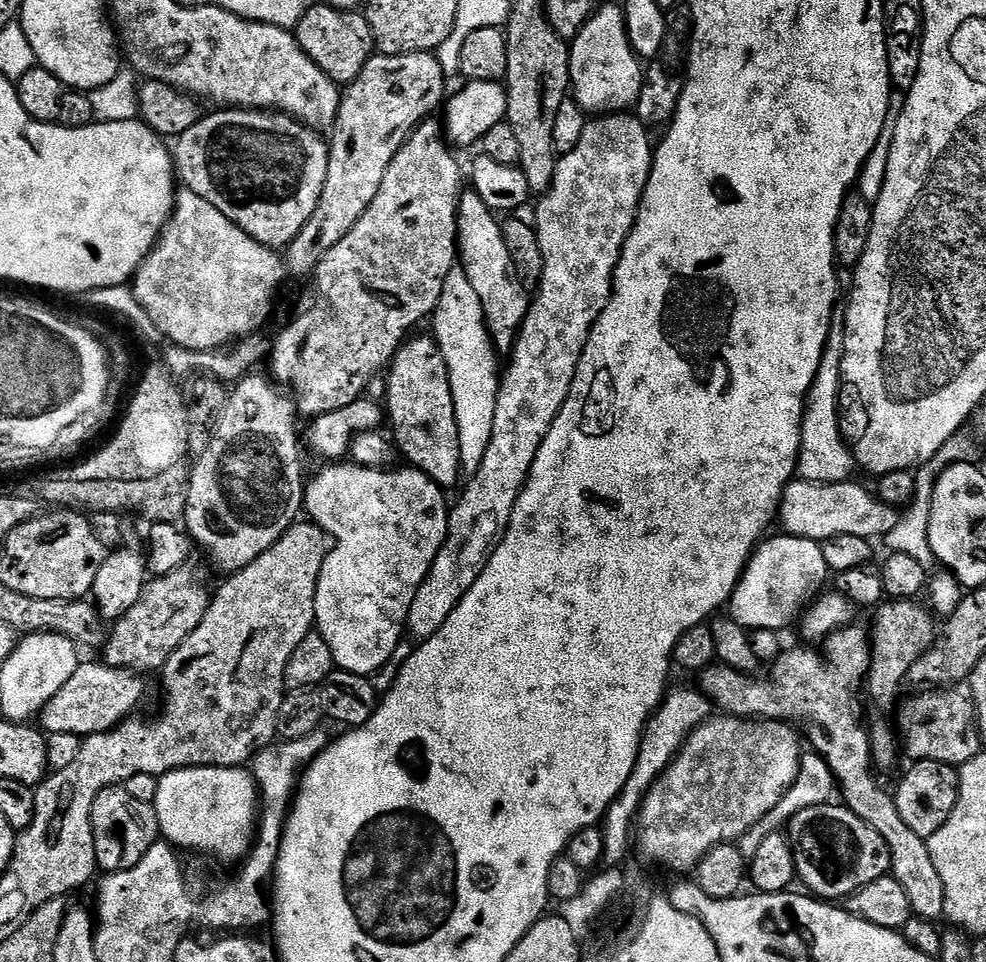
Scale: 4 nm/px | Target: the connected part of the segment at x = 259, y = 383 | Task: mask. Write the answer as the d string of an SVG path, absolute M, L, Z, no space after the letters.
M249 374L235 385L236 388L228 392L228 401L225 409L219 414L215 421L216 429L212 432L212 441L204 448L204 453L193 463L190 468L188 478L188 497L186 498L186 510L182 521L183 527L189 536L192 537L193 545L202 547L208 551L208 556L212 559L212 564L218 571L223 574L231 574L241 572L246 566L250 566L250 562L254 562L254 558L258 558L262 554L266 554L266 550L270 550L270 546L274 546L274 542L278 542L278 538L282 538L282 534L286 534L286 530L290 525L297 523L299 512L304 508L304 490L306 487L306 475L304 476L304 460L300 457L300 446L302 450L302 440L298 435L296 437L296 420L298 421L298 413L296 410L295 399L283 387L277 386L267 375L256 376L257 374Z

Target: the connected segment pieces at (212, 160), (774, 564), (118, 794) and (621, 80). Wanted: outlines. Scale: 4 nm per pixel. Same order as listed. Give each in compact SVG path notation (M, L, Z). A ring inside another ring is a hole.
M231 106L212 111L175 137L174 163L183 187L218 206L259 244L287 249L322 198L329 141L285 112Z
M783 538L784 540L765 539L752 553L752 559L748 561L748 567L744 569L744 575L737 582L732 592L730 601L730 616L744 629L755 630L758 628L774 628L784 630L787 624L797 623L798 617L821 595L820 587L824 579L830 576L830 569L824 557L823 547L815 540L798 540L795 538Z
M123 786L104 788L92 803L92 841L96 863L101 873L130 870L142 862L146 850L161 839L158 818L153 805L130 798Z
M619 3L606 4L593 13L586 26L571 41L569 60L572 96L585 113L594 116L616 114L635 105L644 83L644 68L643 65L641 68L641 61L629 42L624 9Z

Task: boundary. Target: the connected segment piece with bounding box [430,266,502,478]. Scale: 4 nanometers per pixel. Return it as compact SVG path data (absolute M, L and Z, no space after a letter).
M454 267L450 274L446 274L442 298L438 298L436 311L430 317L431 324L430 332L446 362L446 370L450 374L450 390L454 394L454 414L458 418L458 450L462 450L460 470L465 477L471 478L478 466L482 466L482 458L486 458L486 446L490 446L490 438L494 434L494 410L498 406L502 364L496 361L498 353L488 333L482 301L478 299L474 286L470 286L470 278L466 278L463 267Z

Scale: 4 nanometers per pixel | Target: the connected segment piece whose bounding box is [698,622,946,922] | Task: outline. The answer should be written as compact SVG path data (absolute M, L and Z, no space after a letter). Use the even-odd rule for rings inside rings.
M853 622L853 623L845 626L845 627L839 628L838 630L834 630L823 641L822 647L824 647L824 649L822 649L821 652L815 652L815 650L812 649L812 648L815 648L815 647L812 647L812 646L804 646L804 647L808 647L808 648L792 648L792 649L789 650L789 652L788 652L788 649L781 651L780 655L776 657L774 663L771 665L771 668L773 667L772 668L772 680L759 680L759 678L760 678L759 675L749 674L747 672L739 672L738 669L732 669L730 666L728 666L726 664L717 662L715 664L710 665L710 667L704 669L703 672L699 673L698 680L700 680L700 681L698 681L698 687L699 687L700 691L703 692L704 695L708 697L709 701L711 701L711 703L713 705L715 705L715 707L716 707L716 704L717 704L718 707L720 707L720 708L717 708L717 709L719 709L719 711L721 713L727 714L729 716L742 716L742 717L745 717L745 718L755 718L757 720L782 720L782 721L784 721L785 724L793 725L797 729L799 729L799 731L801 733L803 733L803 735L806 737L806 740L807 740L806 735L808 735L808 740L809 740L810 743L812 743L812 746L810 746L811 751L813 753L816 753L817 755L819 755L821 757L821 759L824 760L826 766L829 767L829 770L832 771L832 776L836 780L836 786L837 786L837 789L838 789L838 796L841 796L841 798L844 799L844 800L841 800L843 807L850 809L852 811L852 813L854 813L855 816L857 816L858 818L862 818L862 822L866 822L870 826L874 826L874 830L878 830L878 834L882 834L882 838L884 839L884 841L886 842L886 846L890 850L890 862L892 863L892 866L891 866L891 869L890 869L890 874L898 882L898 886L902 886L902 890L906 890L906 898L910 898L910 906L912 907L912 915L921 916L924 920L931 920L933 922L936 922L936 921L939 921L939 919L941 919L941 917L944 916L944 902L946 900L946 892L944 890L942 890L942 878L938 878L938 870L934 866L934 858L930 858L930 850L928 849L928 841L927 841L927 839L925 839L925 837L919 836L918 834L914 834L914 830L910 830L910 826L906 826L906 822L902 822L902 814L898 814L898 806L896 805L893 793L891 791L889 791L889 789L888 789L888 792L887 792L887 790L884 789L883 786L880 785L878 781L876 781L875 774L877 775L877 773L874 771L874 765L872 763L872 747L870 746L870 738L868 737L868 724L866 723L866 713L864 714L864 708L863 708L862 705L860 705L860 692L861 692L861 696L862 696L862 689L865 687L865 680L868 677L868 668L871 666L872 642L871 642L871 639L870 639L869 629L867 627L859 628L858 625L859 625L859 623Z

